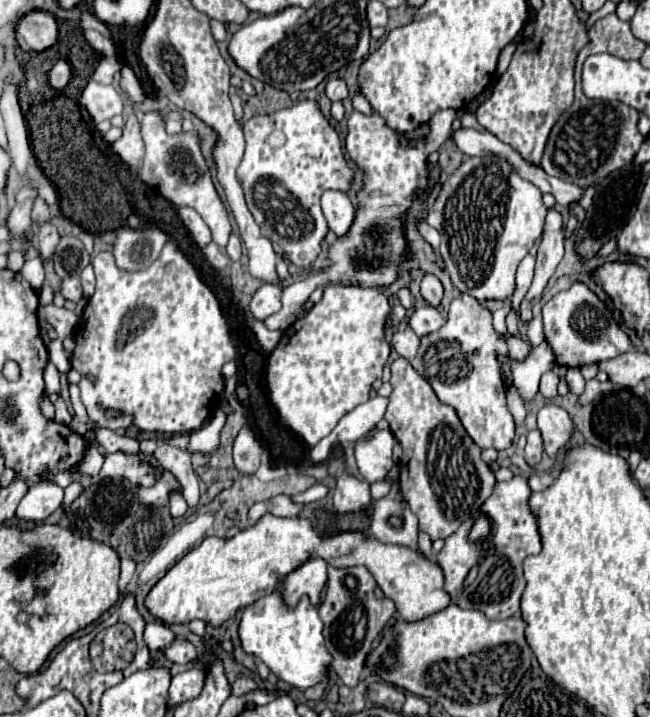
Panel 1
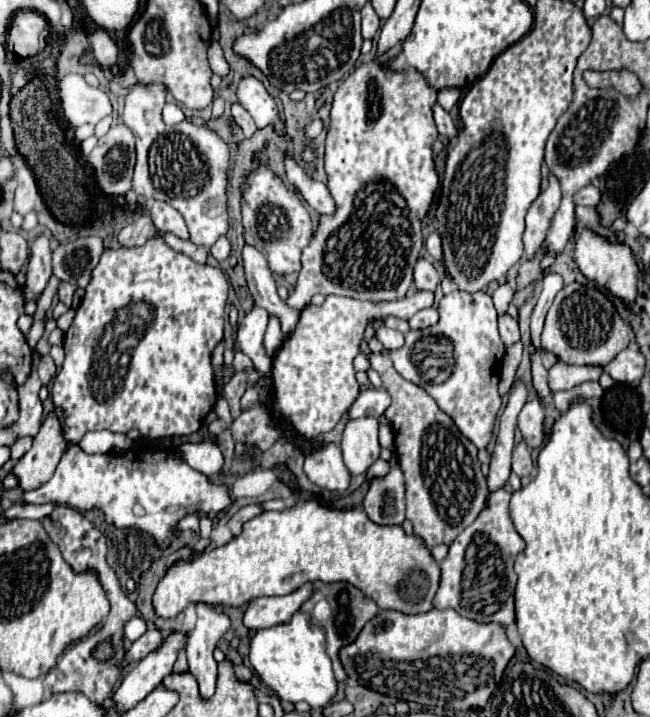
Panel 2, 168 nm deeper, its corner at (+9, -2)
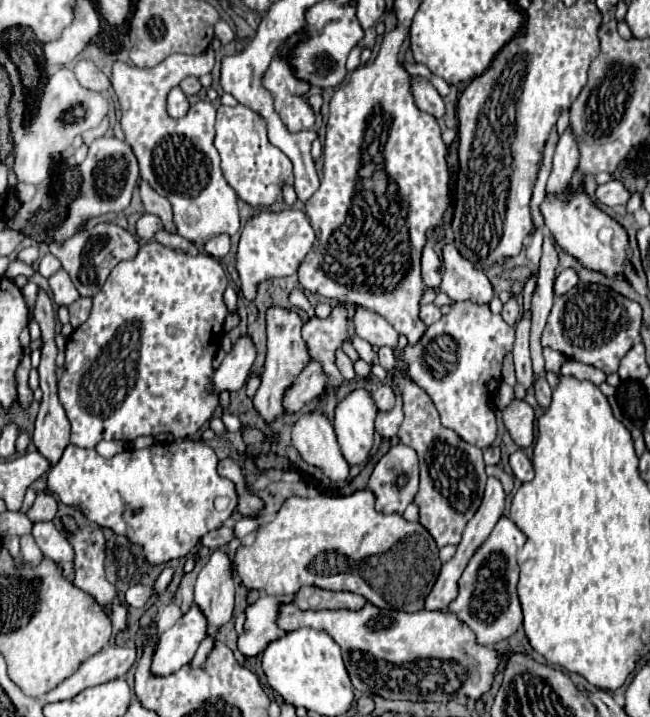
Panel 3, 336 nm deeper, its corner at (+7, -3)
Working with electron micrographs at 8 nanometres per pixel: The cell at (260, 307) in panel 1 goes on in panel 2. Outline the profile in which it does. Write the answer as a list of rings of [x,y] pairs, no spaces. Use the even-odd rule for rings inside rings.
[[[253,308],[237,328],[237,348],[245,356],[249,356],[259,372],[267,372],[271,368],[271,360],[263,350],[263,336],[267,328],[267,312],[263,308]]]

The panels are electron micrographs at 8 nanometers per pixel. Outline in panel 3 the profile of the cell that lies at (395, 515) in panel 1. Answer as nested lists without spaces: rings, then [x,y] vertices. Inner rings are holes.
[[[405,445],[391,447],[375,465],[369,491],[375,495],[375,509],[403,515],[419,487],[417,453]]]

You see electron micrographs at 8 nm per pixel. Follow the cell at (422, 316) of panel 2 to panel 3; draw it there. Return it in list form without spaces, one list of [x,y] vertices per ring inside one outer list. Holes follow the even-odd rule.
[[[431,303],[431,305],[425,305],[425,307],[421,307],[421,311],[419,311],[419,319],[421,319],[425,325],[433,325],[435,321],[441,319],[441,311],[439,311],[439,307],[435,307],[433,303]]]

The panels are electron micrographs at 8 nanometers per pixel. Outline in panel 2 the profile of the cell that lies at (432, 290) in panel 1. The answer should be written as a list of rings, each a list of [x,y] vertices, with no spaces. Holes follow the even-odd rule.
[[[419,258],[417,266],[415,266],[415,286],[419,290],[435,292],[437,284],[439,284],[439,274],[437,274],[435,266],[431,262],[427,262],[425,258]]]

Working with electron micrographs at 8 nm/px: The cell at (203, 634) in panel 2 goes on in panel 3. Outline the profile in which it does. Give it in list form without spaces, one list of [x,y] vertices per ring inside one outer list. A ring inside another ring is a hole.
[[[215,549],[195,583],[195,605],[207,619],[207,635],[215,637],[217,631],[231,621],[233,595],[235,577],[231,559],[221,549]]]

